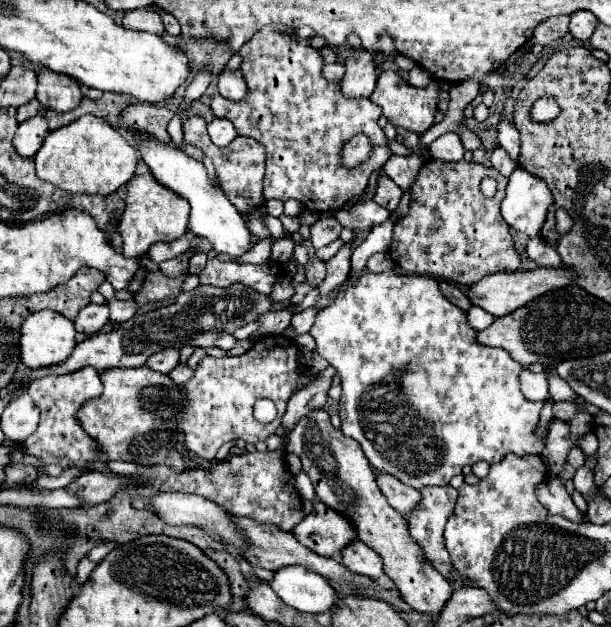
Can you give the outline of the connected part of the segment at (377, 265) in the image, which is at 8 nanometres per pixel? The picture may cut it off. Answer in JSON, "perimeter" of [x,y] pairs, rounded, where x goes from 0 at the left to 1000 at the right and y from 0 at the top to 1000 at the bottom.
{"perimeter":[[[612,405],[602,411],[599,418],[599,431],[602,434],[632,434],[638,431],[645,421],[642,421],[642,411],[635,405]]]}

